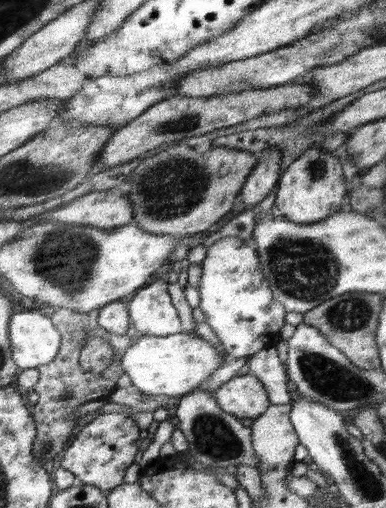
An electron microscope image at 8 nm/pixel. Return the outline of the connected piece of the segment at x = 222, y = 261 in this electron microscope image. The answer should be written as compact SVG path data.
M233 235L222 238L207 247L206 256L199 264L202 268L202 276L197 287L201 301L199 308L203 311L205 322L218 336L227 358L240 359L253 356L256 352L263 350L273 340L273 336L279 334L279 330L283 328L283 318L286 316L285 308L273 298L269 283L261 272L254 240Z

